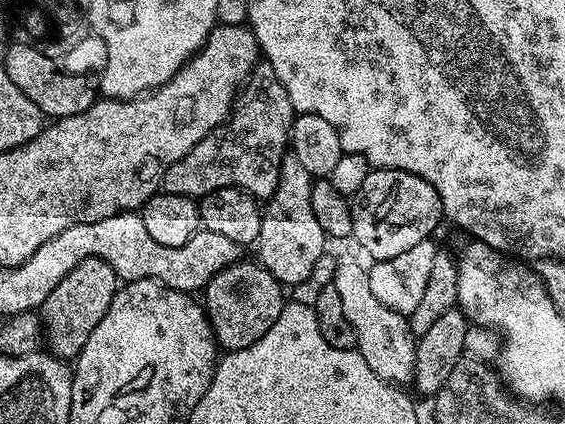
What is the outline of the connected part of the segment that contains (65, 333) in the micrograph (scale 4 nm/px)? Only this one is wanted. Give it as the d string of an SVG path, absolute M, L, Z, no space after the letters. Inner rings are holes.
M87 257L46 295L46 303L38 310L44 326L43 340L52 356L68 359L82 347L86 347L86 339L90 339L90 331L102 323L102 315L110 307L118 288L118 278L114 267L97 257ZM76 337L76 341L75 341Z

